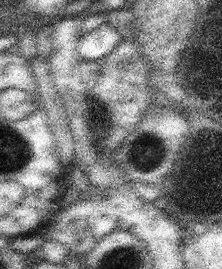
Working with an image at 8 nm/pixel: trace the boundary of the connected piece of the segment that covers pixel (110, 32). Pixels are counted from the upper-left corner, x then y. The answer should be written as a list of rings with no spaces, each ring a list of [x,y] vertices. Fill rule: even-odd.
[[[106,20],[90,33],[81,35],[78,53],[83,60],[96,63],[97,60],[109,55],[115,47],[124,43],[127,34],[119,33],[117,28]]]

